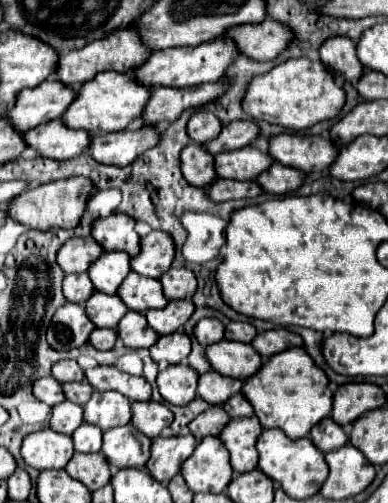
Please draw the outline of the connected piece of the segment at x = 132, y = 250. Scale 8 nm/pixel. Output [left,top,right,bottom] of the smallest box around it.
[92,212,140,258]

